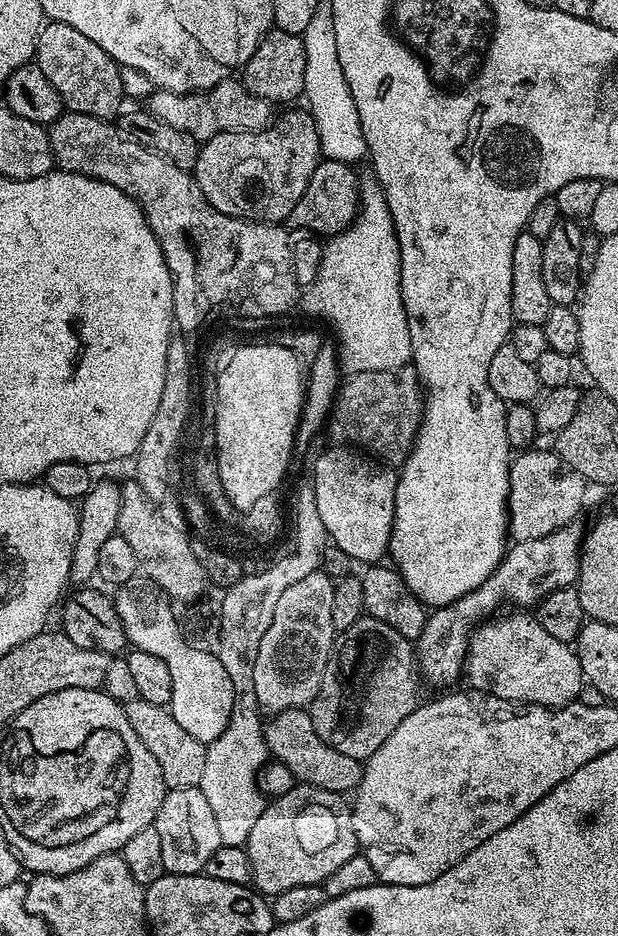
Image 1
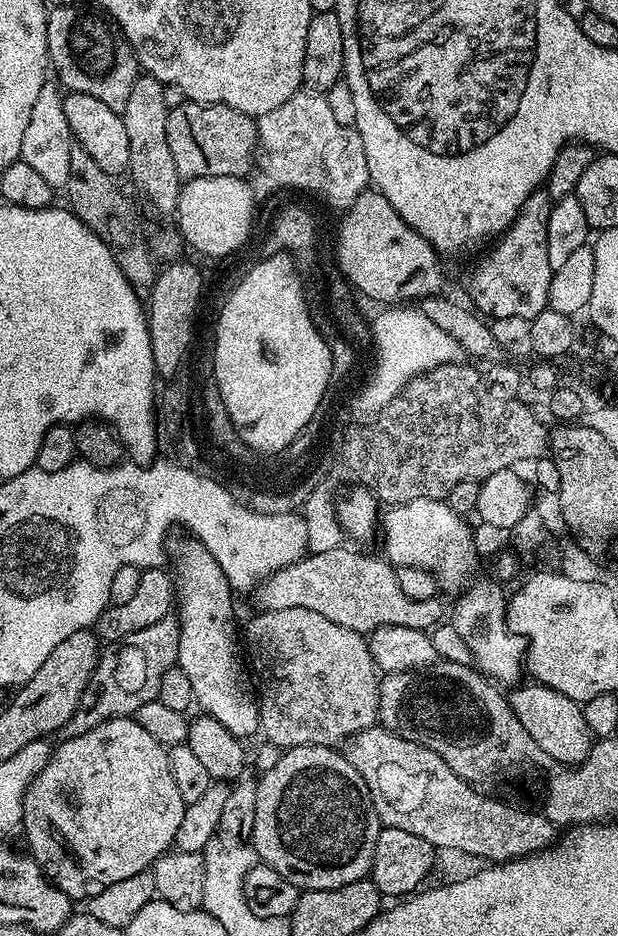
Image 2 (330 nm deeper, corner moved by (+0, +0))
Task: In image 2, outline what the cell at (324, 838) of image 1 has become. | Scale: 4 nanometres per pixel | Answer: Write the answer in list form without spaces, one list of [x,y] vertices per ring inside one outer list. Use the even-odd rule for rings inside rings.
[[[327,744],[298,746],[281,751],[279,755],[256,784],[250,843],[257,857],[278,870],[286,882],[305,892],[334,890],[365,879],[372,870],[374,846],[382,825],[366,790],[366,782],[362,782],[362,774],[350,766],[343,751]]]

